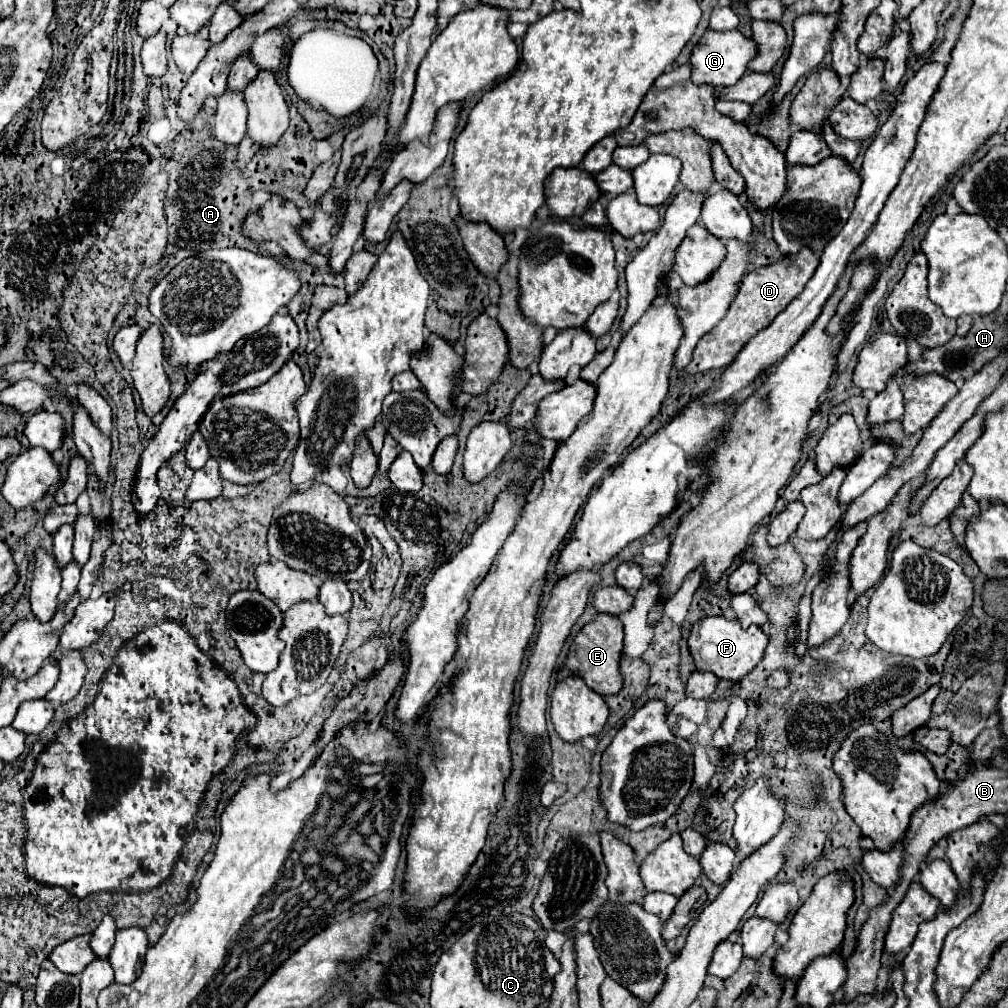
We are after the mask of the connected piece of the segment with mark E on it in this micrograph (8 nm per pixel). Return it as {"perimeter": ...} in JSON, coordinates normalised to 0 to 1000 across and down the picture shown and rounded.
{"perimeter":[[[592,609],[588,617],[580,619],[568,639],[564,641],[564,651],[561,659],[555,663],[553,673],[574,669],[584,683],[588,683],[592,688],[612,688],[616,685],[616,669],[614,669],[614,657],[616,657],[616,643],[618,643],[618,619],[612,611],[606,609]]]}

